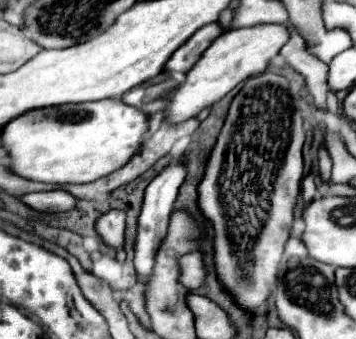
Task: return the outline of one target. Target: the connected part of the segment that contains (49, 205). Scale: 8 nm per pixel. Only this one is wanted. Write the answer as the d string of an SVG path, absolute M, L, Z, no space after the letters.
M47 191L47 193L29 193L21 197L23 203L27 203L29 207L37 209L37 211L49 211L49 213L57 213L57 211L69 211L75 207L75 197L71 197L71 193L67 191Z

